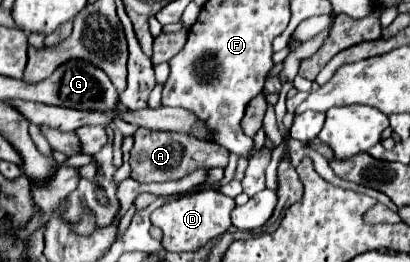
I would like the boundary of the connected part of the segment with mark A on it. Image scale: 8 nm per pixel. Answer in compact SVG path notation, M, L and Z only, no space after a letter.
M138 128L134 134L134 148L130 152L130 178L136 182L166 182L180 180L198 168L224 168L228 164L228 152L210 140L200 140L190 134L178 132L150 132Z

